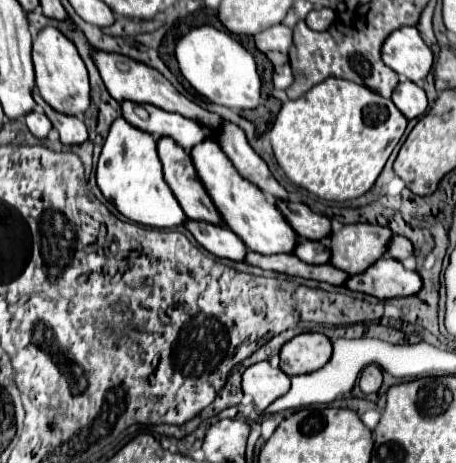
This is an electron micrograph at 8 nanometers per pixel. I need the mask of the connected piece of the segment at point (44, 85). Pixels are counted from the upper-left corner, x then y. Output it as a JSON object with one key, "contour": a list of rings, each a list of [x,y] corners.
{"contour":[[[43,28],[33,42],[33,64],[35,64],[35,78],[37,90],[41,98],[55,110],[67,116],[83,116],[91,104],[89,96],[89,78],[87,68],[77,54],[77,48],[71,40],[67,40],[57,28]]]}

